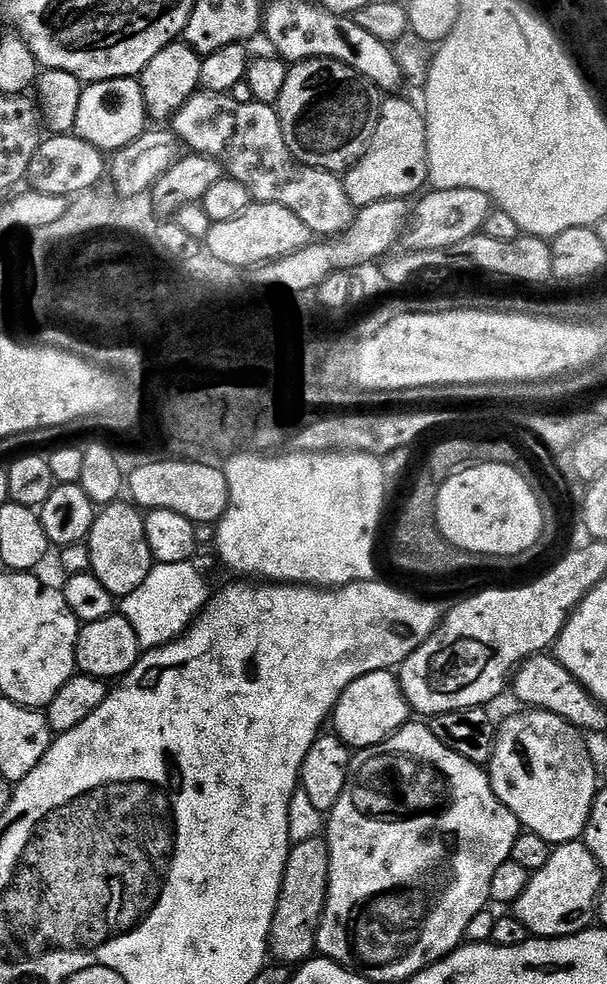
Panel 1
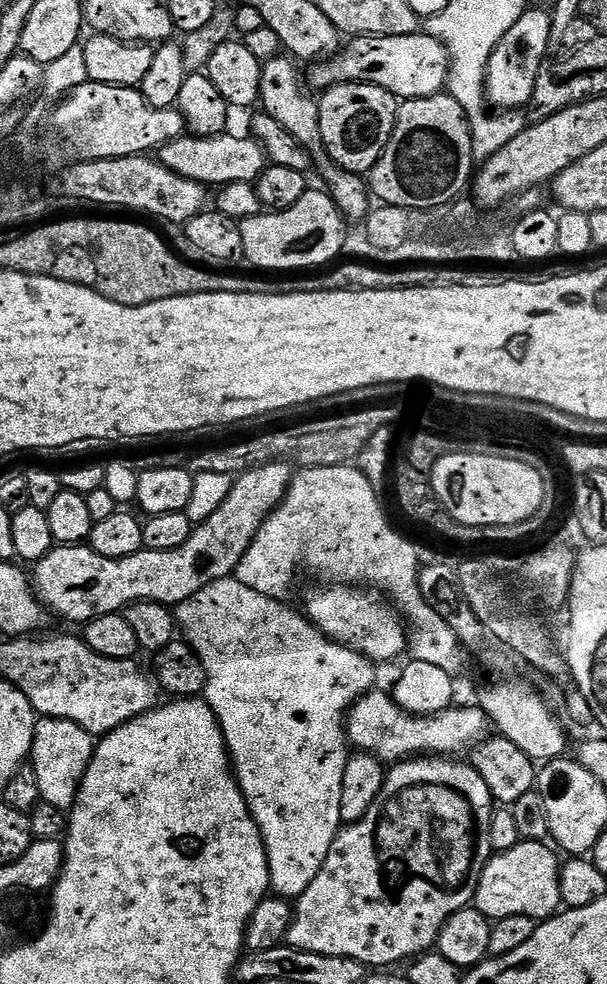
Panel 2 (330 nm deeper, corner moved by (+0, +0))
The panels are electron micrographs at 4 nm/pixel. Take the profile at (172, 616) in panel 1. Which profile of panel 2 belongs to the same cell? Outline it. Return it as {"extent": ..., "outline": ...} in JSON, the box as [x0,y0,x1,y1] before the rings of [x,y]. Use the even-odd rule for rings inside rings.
{"extent":[174,578,377,898],"outline":[[[229,578],[203,588],[194,598],[179,605],[174,615],[183,639],[188,647],[196,652],[196,656],[206,670],[202,696],[214,710],[220,729],[224,731],[224,741],[228,744],[230,759],[234,765],[236,778],[240,782],[240,789],[244,791],[244,797],[248,799],[248,809],[252,811],[253,820],[260,827],[264,849],[268,852],[268,879],[271,891],[281,898],[299,898],[310,886],[310,882],[314,882],[318,870],[322,870],[326,862],[326,854],[330,854],[330,846],[336,841],[336,835],[340,833],[342,774],[346,770],[350,755],[350,745],[346,739],[346,713],[356,701],[367,696],[377,687],[377,665],[362,654],[334,642],[330,637],[325,636],[307,615],[299,616],[294,609],[287,608],[286,605],[284,600],[275,600],[266,594],[258,594],[258,590],[250,590],[250,586],[246,586],[242,581]]]}

